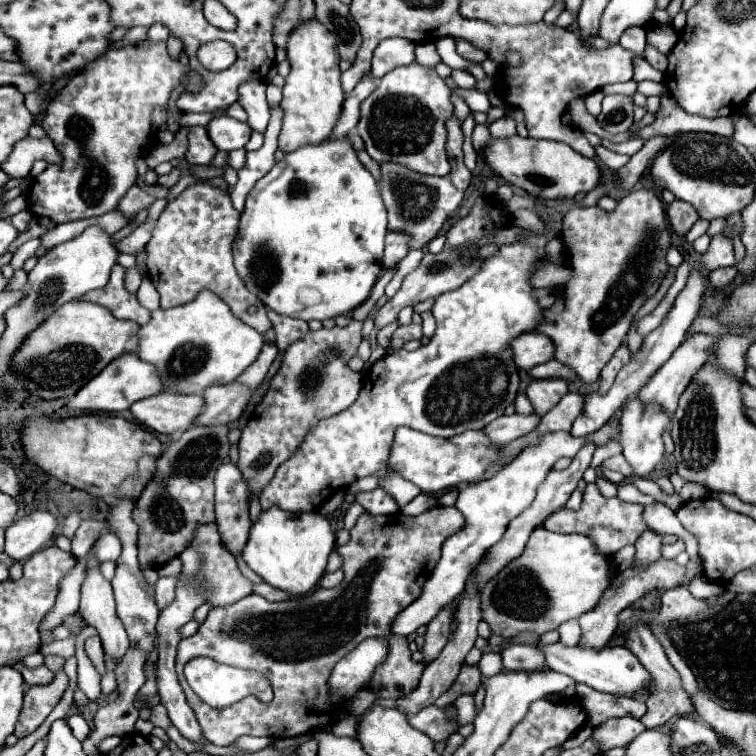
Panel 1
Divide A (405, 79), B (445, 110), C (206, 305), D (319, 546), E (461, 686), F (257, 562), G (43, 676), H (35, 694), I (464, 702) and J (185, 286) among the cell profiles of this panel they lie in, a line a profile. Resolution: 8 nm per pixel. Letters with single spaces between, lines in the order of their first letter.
A B
C
D F
E
G
H
I
J

